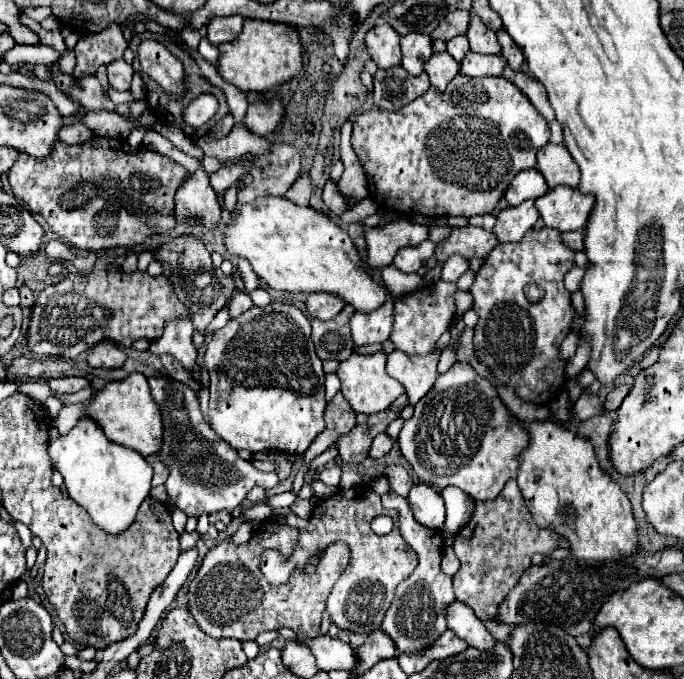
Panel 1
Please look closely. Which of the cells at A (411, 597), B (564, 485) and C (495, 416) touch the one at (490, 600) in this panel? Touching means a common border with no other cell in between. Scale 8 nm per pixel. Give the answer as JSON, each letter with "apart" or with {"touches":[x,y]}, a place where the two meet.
{"A":{"touches":[453,589]},"B":{"touches":[531,513]},"C":{"touches":[498,494]}}

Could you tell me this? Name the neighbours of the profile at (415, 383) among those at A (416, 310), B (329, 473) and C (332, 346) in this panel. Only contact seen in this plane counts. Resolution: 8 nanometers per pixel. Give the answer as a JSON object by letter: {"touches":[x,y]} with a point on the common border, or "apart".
{"A":{"touches":[414,353]},"B":"apart","C":"apart"}

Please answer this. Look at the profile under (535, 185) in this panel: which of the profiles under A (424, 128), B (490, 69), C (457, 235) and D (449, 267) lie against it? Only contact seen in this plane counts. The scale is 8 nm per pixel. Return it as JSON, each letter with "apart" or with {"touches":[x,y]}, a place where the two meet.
{"A":{"touches":[515,177]},"B":"apart","C":"apart","D":"apart"}

